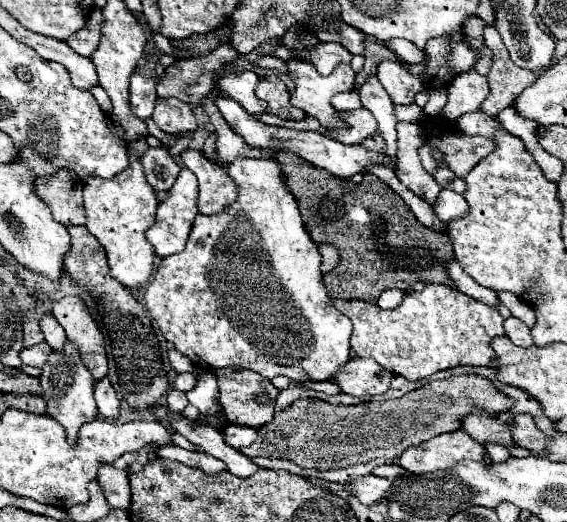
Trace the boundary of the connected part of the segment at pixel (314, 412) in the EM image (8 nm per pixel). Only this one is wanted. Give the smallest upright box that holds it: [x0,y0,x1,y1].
[240,373,516,469]

